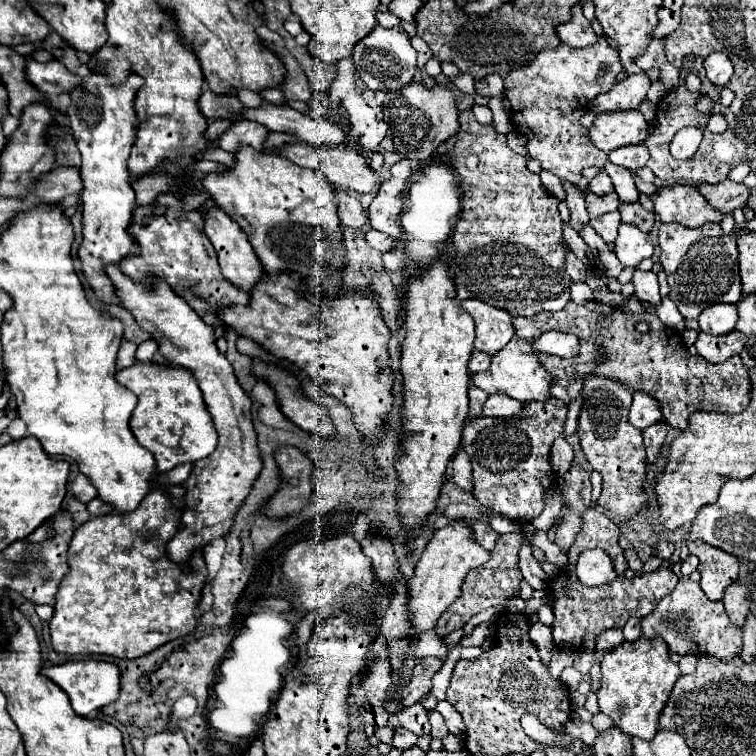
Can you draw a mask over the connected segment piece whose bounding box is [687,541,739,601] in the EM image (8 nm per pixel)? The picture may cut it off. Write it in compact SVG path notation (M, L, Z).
M703 541L689 543L689 553L699 557L701 571L701 589L711 601L721 601L725 589L737 579L739 561L733 555L727 555Z

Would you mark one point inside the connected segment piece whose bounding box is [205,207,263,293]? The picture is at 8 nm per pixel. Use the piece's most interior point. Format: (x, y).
(239, 264)

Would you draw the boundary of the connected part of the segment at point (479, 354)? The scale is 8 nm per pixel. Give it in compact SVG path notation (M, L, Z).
M473 351L471 359L469 359L469 375L475 375L479 371L485 371L491 363L491 357L483 351Z

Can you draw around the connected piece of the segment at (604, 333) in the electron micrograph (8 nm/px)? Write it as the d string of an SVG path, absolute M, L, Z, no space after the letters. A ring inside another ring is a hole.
M569 301L565 309L557 313L542 311L533 317L517 316L513 327L519 339L535 339L551 329L577 335L579 353L573 357L573 365L593 363L599 351L607 353L607 361L595 369L597 375L617 379L631 391L645 391L655 397L661 403L667 423L677 429L687 427L689 415L695 411L741 413L751 401L749 369L743 365L739 355L719 365L707 363L703 357L693 357L685 343L679 343L681 337L675 335L675 331L669 331L653 311L643 315L629 315L619 307L603 307L595 301L587 301L585 305L575 305ZM639 321L655 323L649 323L647 333L639 333L635 329Z

